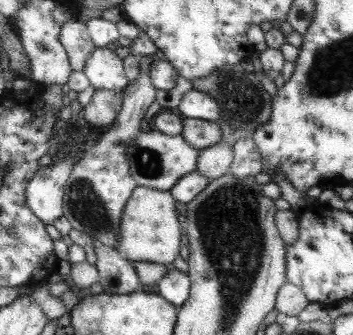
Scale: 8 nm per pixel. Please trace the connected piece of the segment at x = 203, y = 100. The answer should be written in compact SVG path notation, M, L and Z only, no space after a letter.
M193 89L182 94L177 109L183 117L188 119L206 120L217 124L221 122L219 106L216 102L203 92Z

